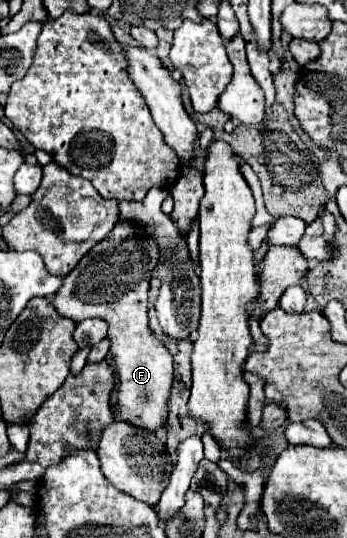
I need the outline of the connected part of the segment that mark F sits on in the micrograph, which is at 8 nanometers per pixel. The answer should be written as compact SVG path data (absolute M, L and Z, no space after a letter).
M119 221L111 235L97 243L79 265L63 279L61 289L53 297L59 315L73 321L89 317L101 317L109 323L113 367L117 371L117 405L119 419L157 431L167 421L167 403L173 381L173 361L165 345L161 345L149 329L147 317L147 291L151 281L151 269L157 263L147 249L159 249L155 239L145 231L139 231L135 223Z

